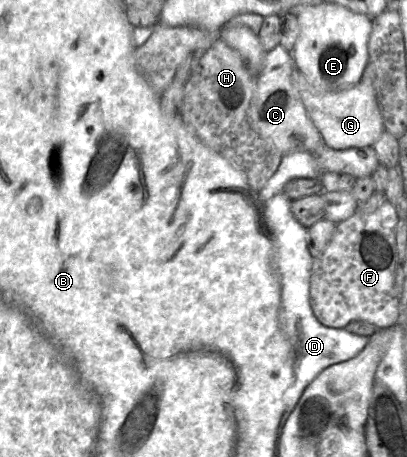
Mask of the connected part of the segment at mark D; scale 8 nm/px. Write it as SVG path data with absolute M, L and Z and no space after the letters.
M298 151L284 154L276 172L258 192L262 205L262 218L274 244L274 261L280 281L281 296L278 312L279 328L289 338L294 351L293 384L286 390L283 400L285 415L296 406L307 386L326 368L357 356L370 337L349 333L345 329L329 328L315 317L309 297L310 273L313 264L307 247L307 229L297 222L291 209L291 199L284 192L285 184L293 178L320 178L312 153Z

